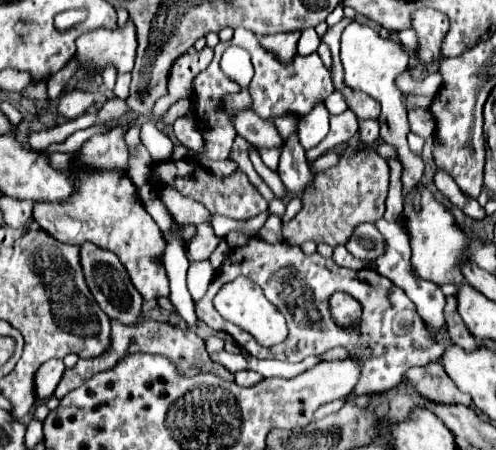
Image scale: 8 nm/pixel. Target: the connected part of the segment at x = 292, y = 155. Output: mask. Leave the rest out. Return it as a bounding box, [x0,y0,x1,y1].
[277,131,313,195]

